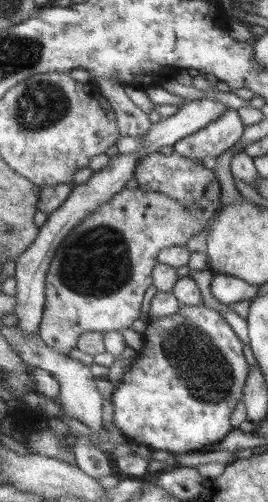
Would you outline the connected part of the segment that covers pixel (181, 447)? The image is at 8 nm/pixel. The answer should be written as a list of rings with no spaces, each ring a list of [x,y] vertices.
[[[181,304],[177,313],[148,319],[146,324],[136,361],[123,373],[111,394],[112,423],[127,441],[145,445],[151,451],[167,450],[177,455],[218,443],[232,429],[229,415],[242,401],[248,375],[249,365],[241,352],[241,340],[221,315],[203,305]]]

